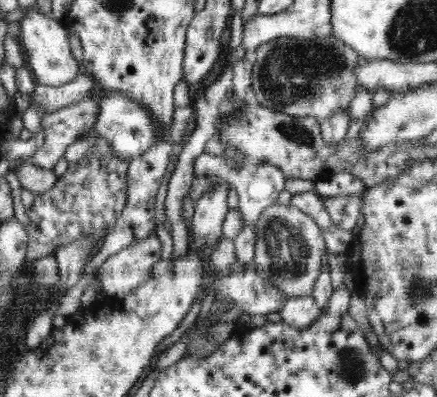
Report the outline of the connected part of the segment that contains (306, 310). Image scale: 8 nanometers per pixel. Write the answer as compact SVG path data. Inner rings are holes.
M312 294L309 296L288 296L285 306L278 312L281 320L295 328L309 328L321 316Z

